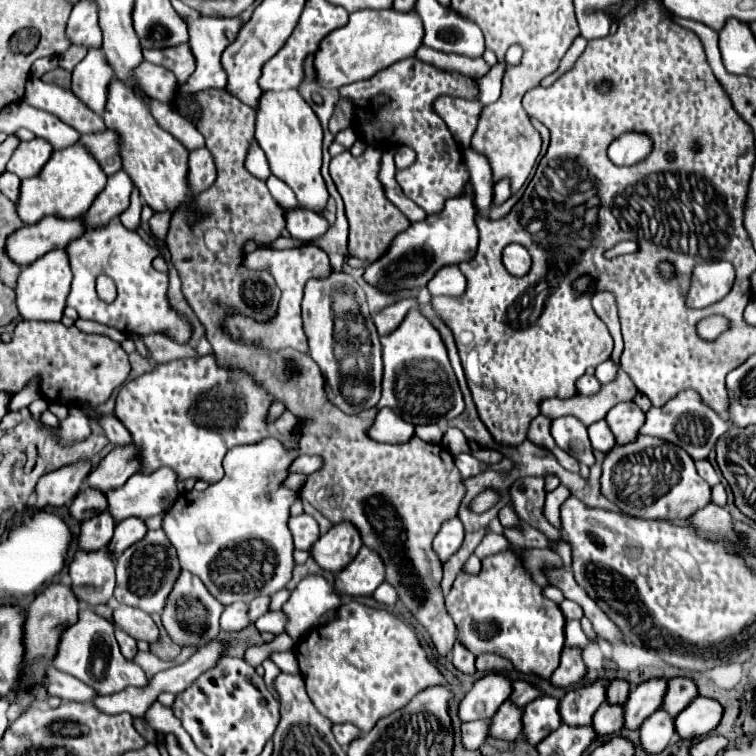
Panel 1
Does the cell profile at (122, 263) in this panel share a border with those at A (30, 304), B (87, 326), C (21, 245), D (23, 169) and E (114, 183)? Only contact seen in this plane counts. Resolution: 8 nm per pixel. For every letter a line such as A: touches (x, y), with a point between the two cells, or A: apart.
A: touches (71, 274)
B: touches (105, 324)
C: touches (75, 239)
D: apart
E: touches (103, 225)

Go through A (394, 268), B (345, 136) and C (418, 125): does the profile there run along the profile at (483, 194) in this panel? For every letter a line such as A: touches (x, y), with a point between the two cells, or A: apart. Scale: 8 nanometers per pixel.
A: touches (473, 198)
B: apart
C: touches (466, 165)

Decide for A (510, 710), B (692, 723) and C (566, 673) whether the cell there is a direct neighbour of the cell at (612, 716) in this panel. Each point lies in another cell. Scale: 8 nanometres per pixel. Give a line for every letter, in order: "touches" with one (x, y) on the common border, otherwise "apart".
A: apart
B: apart
C: apart

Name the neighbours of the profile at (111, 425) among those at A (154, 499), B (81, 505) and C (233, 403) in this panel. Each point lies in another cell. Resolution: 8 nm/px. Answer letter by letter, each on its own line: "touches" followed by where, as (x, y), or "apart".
A: apart
B: apart
C: touches (124, 426)

